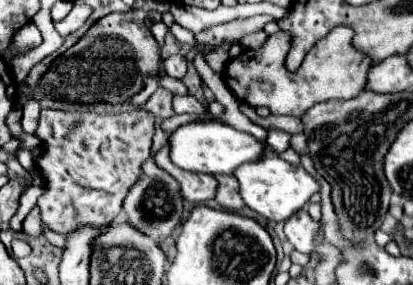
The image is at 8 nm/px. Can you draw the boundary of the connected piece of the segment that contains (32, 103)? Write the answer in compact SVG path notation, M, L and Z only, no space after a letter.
M31 98L25 102L23 106L23 130L33 134L35 132L35 126L37 126L37 120L39 120L39 100L37 98Z

